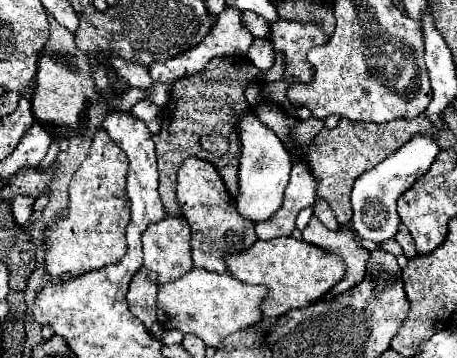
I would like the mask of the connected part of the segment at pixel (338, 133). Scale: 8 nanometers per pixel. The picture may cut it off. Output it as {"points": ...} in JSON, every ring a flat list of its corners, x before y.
{"points":[[420,115,416,119,396,119,388,123,362,123,362,121,350,121,342,117,334,129,322,129,310,145,298,145,300,157,308,163,310,173,314,181,318,183,318,197,324,199,332,211,336,213,336,219,340,225,346,225,352,219,352,205,350,205,350,189,354,181,380,161,384,161,390,153,400,149,410,137,418,133,428,133,430,123,426,121,426,115]]}

